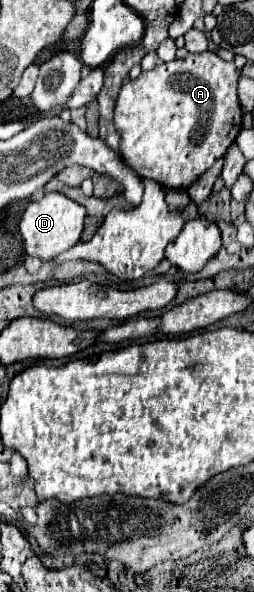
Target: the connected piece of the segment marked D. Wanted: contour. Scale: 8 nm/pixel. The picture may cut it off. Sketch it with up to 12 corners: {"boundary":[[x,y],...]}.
{"boundary":[[62,193],[20,219],[30,257],[48,261],[80,241],[86,209]]}

